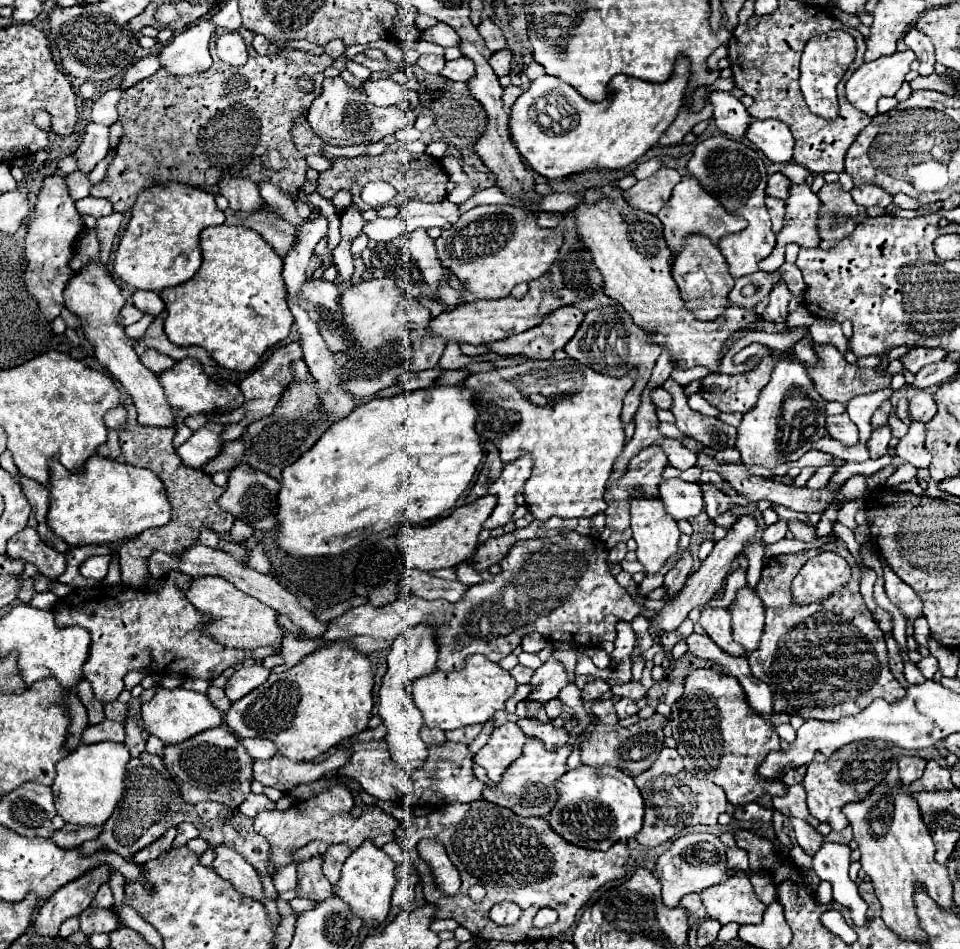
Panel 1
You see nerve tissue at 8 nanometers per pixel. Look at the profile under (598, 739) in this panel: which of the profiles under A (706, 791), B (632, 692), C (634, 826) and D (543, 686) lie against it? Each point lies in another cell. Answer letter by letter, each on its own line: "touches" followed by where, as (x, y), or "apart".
A: touches (651, 764)
B: apart
C: touches (609, 765)
D: apart

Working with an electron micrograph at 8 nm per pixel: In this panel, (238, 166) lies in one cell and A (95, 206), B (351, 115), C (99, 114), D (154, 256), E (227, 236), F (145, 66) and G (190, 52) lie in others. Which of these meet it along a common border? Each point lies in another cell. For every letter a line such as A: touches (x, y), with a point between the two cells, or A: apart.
A: touches (103, 198)
B: touches (315, 98)
C: touches (117, 105)
D: touches (164, 185)
E: apart
F: touches (142, 79)
G: touches (195, 72)

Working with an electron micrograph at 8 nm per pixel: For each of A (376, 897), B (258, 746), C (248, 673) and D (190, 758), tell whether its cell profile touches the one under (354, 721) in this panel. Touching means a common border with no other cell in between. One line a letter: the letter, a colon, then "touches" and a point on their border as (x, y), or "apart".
A: apart
B: touches (264, 738)
C: touches (253, 689)
D: touches (232, 731)

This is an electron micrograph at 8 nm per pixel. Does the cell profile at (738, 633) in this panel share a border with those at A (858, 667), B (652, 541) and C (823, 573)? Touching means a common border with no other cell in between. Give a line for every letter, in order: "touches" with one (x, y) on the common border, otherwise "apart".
A: touches (764, 620)
B: apart
C: apart

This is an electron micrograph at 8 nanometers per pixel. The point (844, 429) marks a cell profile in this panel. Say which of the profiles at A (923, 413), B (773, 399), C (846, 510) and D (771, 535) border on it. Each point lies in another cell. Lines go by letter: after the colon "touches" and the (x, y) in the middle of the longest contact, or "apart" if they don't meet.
A: apart
B: touches (825, 425)
C: apart
D: apart

